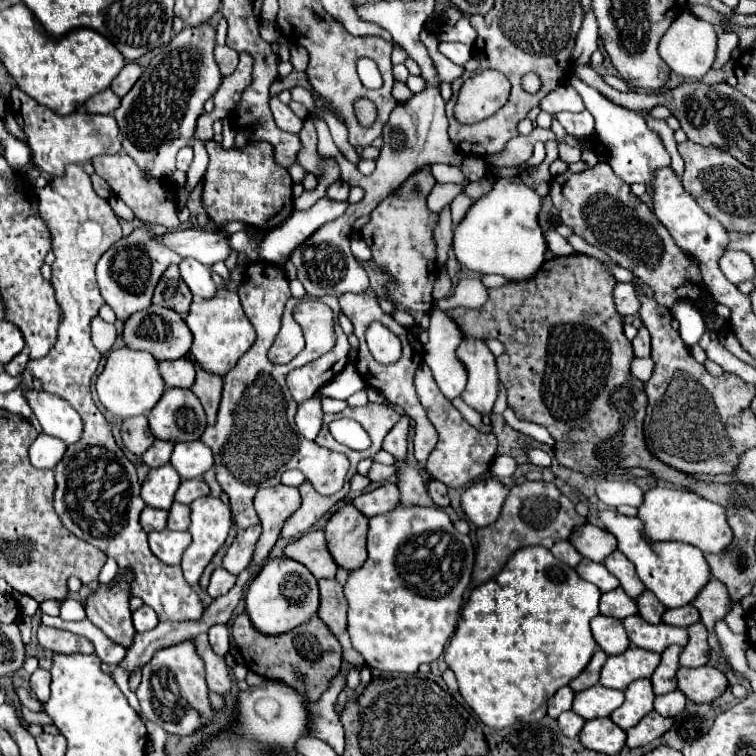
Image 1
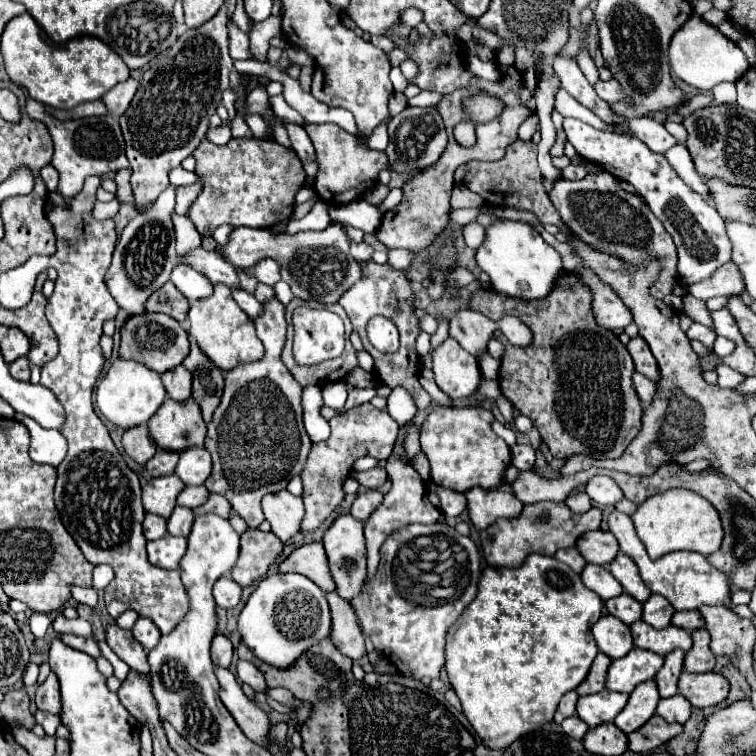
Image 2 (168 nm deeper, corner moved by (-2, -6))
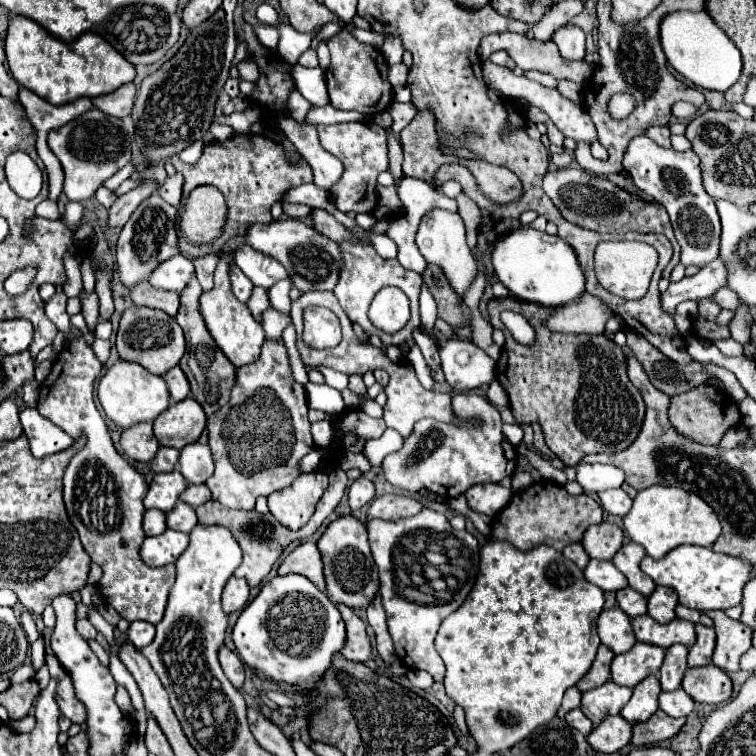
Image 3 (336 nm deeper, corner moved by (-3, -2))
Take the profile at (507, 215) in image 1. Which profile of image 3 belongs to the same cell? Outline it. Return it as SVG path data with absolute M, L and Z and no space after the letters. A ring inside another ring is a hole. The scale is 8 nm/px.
M519 227L499 237L491 249L491 265L497 279L517 297L545 307L559 307L579 297L585 279L577 263L575 251L559 237L551 237L531 227Z

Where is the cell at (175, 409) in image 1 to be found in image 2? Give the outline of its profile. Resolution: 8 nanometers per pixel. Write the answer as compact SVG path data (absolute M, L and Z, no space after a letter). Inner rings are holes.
M166 399L148 421L148 431L160 449L184 451L190 447L204 447L206 423L194 399Z

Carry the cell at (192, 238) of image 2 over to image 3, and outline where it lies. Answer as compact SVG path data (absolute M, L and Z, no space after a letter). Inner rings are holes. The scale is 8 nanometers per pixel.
M215 253L193 259L193 265L197 269L197 279L199 279L203 291L209 291L213 287L213 271L215 271L217 261L219 261L219 257Z

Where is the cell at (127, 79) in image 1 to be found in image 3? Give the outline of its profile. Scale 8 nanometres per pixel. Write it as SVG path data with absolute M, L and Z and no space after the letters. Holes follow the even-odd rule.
M125 83L119 89L107 93L107 95L99 95L93 99L93 105L97 109L101 109L107 115L113 117L127 117L131 113L135 101L135 85L133 83Z

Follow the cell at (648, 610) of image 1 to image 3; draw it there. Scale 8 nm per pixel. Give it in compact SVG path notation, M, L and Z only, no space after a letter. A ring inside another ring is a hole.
M657 587L649 601L649 615L659 621L659 623L669 623L675 619L675 605L677 605L677 595L669 587Z

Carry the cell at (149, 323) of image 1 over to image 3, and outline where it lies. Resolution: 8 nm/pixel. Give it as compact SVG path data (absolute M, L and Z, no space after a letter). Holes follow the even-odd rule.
M131 307L123 313L117 331L117 353L125 361L135 361L155 375L163 375L179 363L185 353L185 337L179 323L161 309Z

